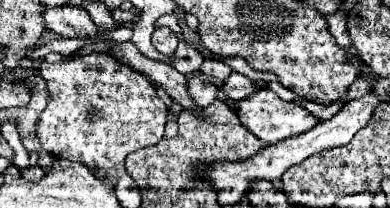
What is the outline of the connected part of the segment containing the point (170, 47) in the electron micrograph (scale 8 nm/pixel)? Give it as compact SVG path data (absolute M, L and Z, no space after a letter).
M157 27L153 31L153 45L161 55L173 55L177 49L179 39L175 37L175 33L169 27Z

